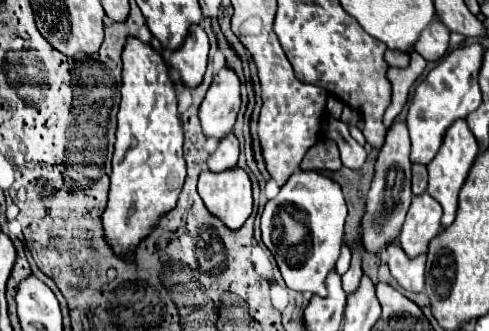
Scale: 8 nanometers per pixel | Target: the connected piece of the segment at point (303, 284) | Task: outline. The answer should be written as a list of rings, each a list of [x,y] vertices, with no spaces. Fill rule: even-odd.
[[[298,170],[296,174],[292,174],[288,178],[288,182],[278,192],[278,196],[266,204],[264,214],[262,214],[262,224],[260,224],[262,242],[274,254],[288,288],[292,288],[296,292],[310,292],[320,298],[326,296],[324,280],[326,280],[328,272],[334,270],[336,260],[340,256],[340,246],[342,246],[342,238],[344,238],[344,220],[346,220],[346,202],[344,202],[340,186],[334,180],[322,176],[320,172]],[[280,206],[294,206],[298,210],[306,210],[306,226],[310,230],[310,236],[304,244],[280,250],[276,232],[274,232],[274,220],[278,216]],[[292,250],[302,250],[304,260],[288,260],[288,252],[292,252]]]

